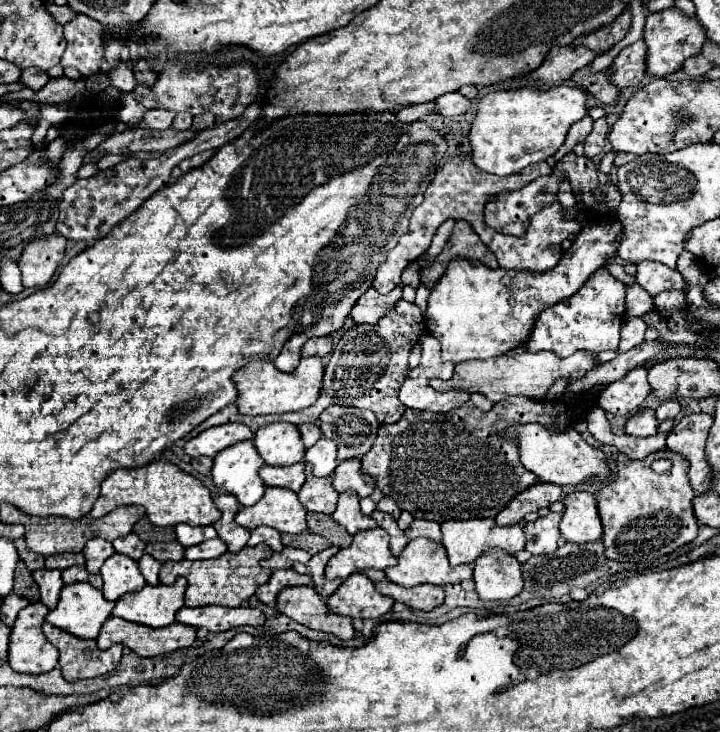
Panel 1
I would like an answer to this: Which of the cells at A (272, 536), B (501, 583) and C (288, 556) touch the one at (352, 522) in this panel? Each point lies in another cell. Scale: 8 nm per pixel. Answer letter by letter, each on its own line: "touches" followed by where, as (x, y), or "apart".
A: apart
B: apart
C: apart

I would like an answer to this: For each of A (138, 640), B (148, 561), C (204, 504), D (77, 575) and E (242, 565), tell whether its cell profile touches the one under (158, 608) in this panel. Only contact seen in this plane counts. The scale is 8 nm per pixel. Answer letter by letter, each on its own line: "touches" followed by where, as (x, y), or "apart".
A: touches (141, 623)
B: touches (152, 584)
C: apart
D: apart
E: touches (174, 581)

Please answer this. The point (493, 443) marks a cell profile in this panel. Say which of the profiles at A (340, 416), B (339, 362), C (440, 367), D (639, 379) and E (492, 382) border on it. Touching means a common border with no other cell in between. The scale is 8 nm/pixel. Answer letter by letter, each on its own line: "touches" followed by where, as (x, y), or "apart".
A: touches (372, 443)
B: touches (395, 421)
C: touches (437, 412)
D: touches (600, 392)
E: touches (520, 395)

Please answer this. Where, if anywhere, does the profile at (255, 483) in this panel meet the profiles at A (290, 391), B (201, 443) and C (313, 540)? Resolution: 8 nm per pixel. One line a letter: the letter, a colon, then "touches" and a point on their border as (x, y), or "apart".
A: apart
B: touches (232, 445)
C: apart

